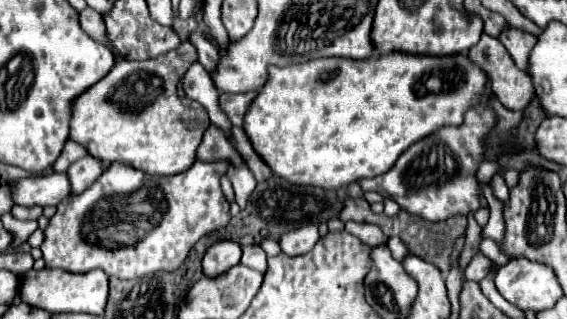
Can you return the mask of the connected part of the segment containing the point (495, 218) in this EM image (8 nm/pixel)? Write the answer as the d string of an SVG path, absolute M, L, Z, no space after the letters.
M489 183L484 186L483 195L488 202L490 217L488 223L483 228L482 235L484 238L493 239L500 246L505 236L505 222L503 218L504 204L493 195Z

